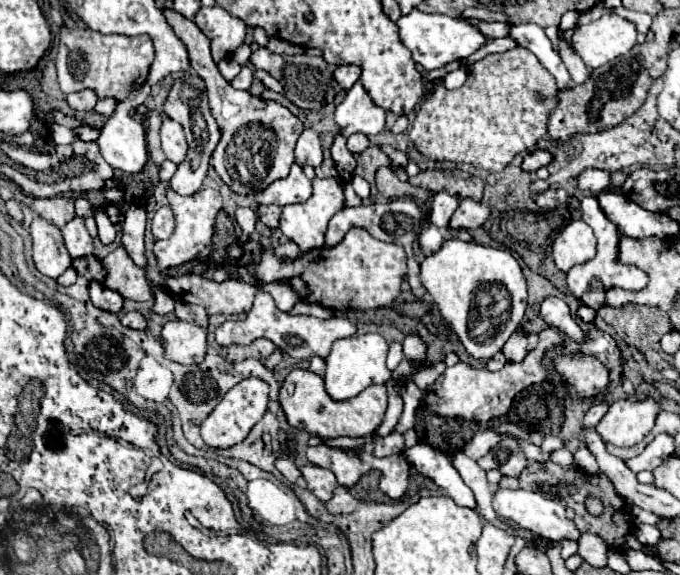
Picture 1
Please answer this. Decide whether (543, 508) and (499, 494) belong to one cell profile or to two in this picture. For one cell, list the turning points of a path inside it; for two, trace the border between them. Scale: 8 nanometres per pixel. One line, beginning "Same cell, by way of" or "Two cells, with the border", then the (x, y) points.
Same cell, by way of (521, 505)

